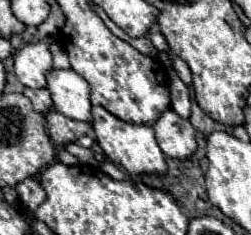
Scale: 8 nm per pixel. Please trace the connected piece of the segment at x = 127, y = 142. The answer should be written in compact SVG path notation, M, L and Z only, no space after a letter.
M93 106L93 130L97 134L97 142L101 150L115 166L123 166L131 174L165 174L167 172L165 154L157 146L152 126L123 122L115 118L111 112L107 112L103 106Z

